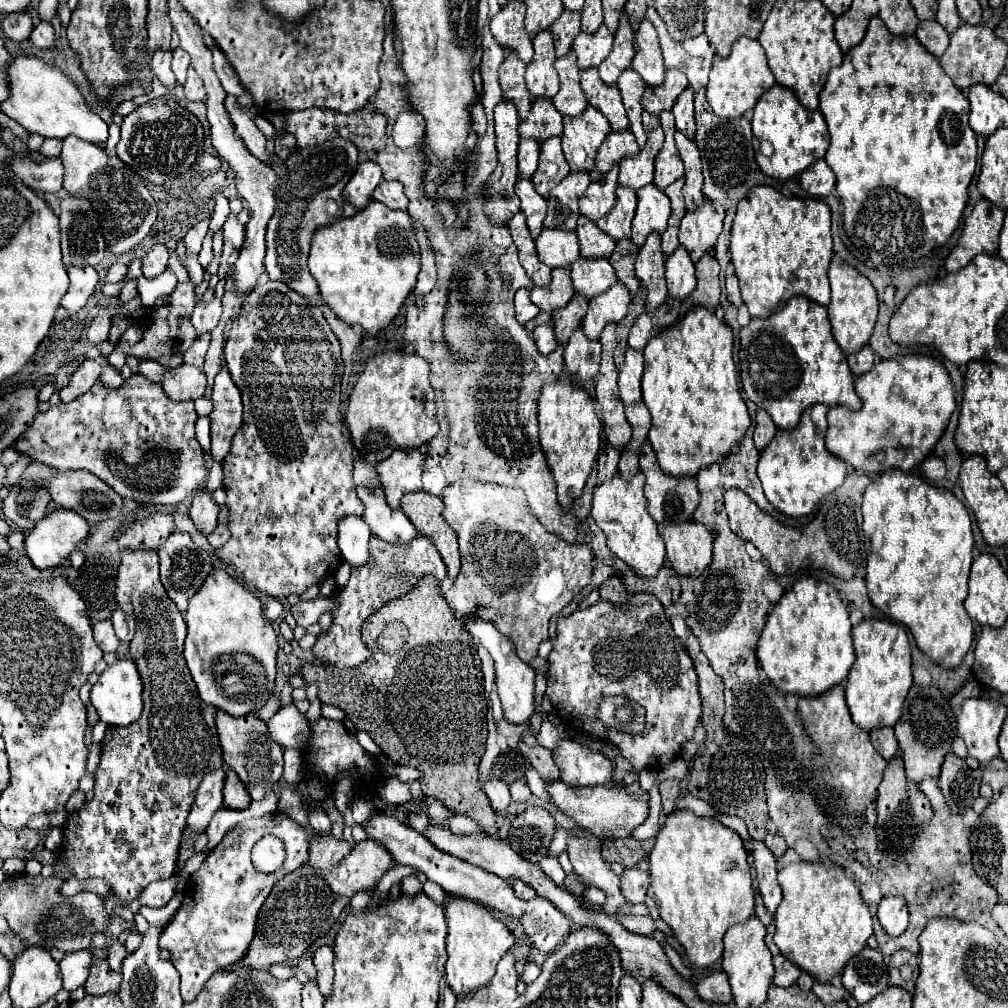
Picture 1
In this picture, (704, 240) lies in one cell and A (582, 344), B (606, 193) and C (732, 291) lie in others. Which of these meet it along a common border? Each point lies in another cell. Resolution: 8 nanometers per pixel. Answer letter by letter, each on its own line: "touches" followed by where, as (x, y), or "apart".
A: apart
B: apart
C: apart

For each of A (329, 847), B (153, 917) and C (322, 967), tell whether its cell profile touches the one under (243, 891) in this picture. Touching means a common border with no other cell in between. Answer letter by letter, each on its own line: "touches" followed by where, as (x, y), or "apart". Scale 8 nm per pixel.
A: touches (309, 848)
B: touches (175, 911)
C: apart

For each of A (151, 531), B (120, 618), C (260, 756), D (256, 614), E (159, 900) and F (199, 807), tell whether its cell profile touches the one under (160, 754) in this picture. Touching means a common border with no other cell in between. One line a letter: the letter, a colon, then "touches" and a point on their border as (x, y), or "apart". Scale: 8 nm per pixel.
A: touches (138, 548)
B: touches (133, 618)
C: touches (218, 740)
D: touches (189, 669)
E: touches (141, 891)
F: touches (196, 790)

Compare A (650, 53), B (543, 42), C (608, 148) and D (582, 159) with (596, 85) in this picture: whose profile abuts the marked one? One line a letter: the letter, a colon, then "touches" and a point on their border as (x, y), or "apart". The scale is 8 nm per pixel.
A: apart
B: apart
C: touches (619, 130)
D: touches (602, 113)

